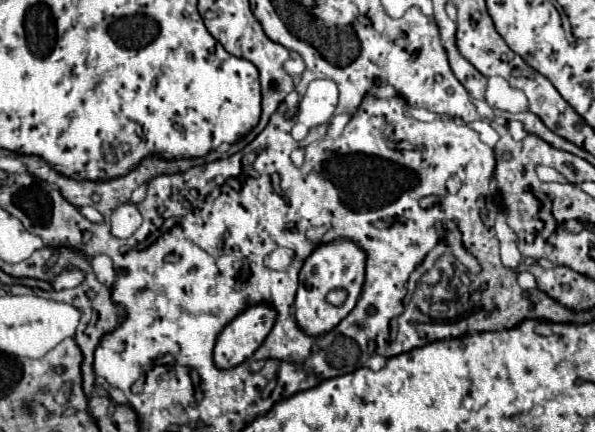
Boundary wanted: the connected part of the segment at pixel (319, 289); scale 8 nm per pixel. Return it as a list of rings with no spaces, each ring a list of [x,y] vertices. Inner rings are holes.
[[[340,239],[340,241],[330,241],[330,243],[318,245],[310,253],[310,257],[304,261],[304,267],[300,271],[300,285],[298,285],[296,301],[294,301],[298,325],[312,337],[324,335],[330,329],[334,329],[354,309],[354,305],[362,293],[364,275],[366,275],[366,251],[362,247],[358,247],[354,241]],[[334,289],[348,291],[346,301],[338,307],[326,299],[326,295]]]

